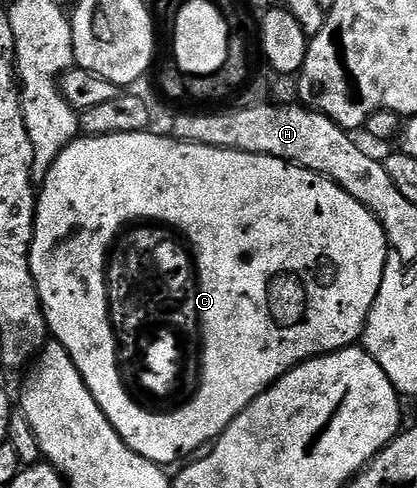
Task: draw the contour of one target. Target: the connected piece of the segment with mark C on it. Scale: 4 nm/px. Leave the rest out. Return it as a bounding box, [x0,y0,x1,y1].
[31,130,389,465]

